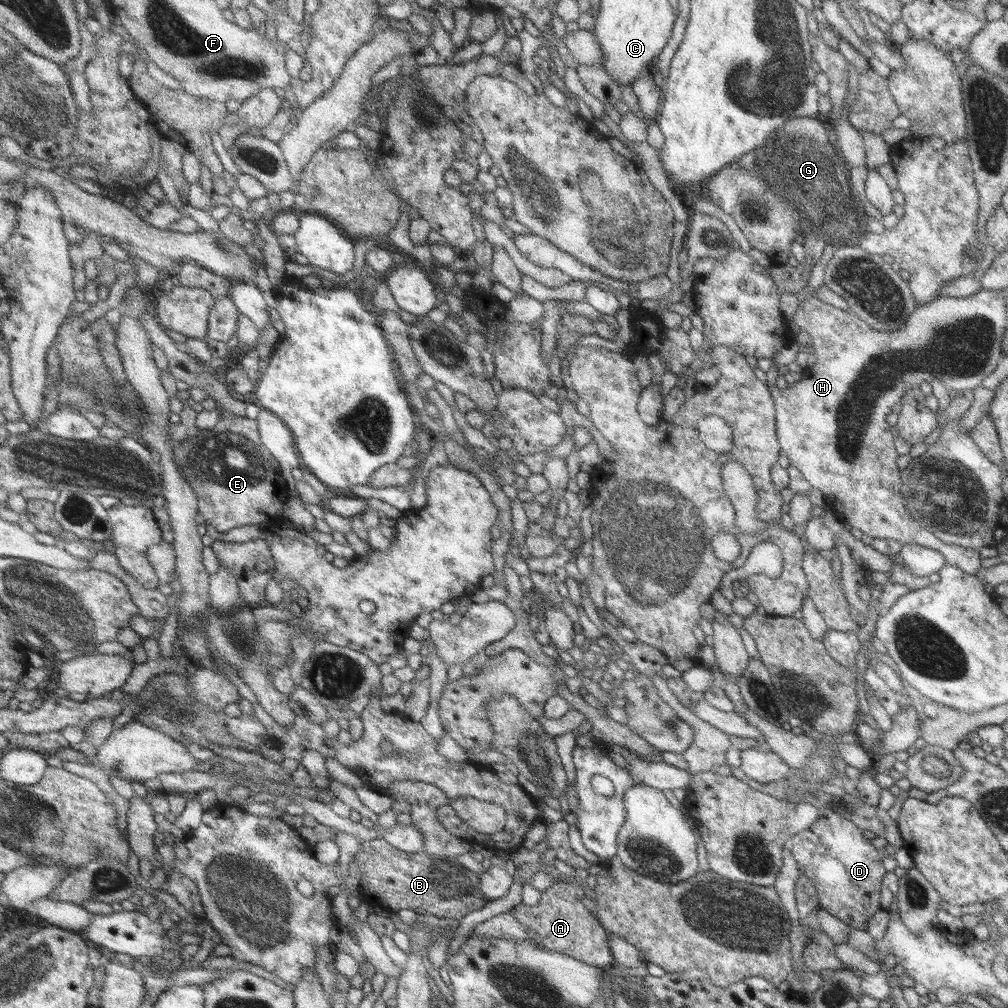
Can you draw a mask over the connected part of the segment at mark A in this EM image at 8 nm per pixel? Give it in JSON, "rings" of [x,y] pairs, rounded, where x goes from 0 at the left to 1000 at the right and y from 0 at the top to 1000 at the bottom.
{"rings":[[[562,873],[551,874],[546,881],[537,885],[532,898],[523,898],[518,894],[506,904],[510,906],[510,912],[522,920],[522,933],[525,936],[548,944],[557,944],[585,959],[605,960],[609,954],[605,944],[604,926],[578,897],[579,889],[577,879]]]}

